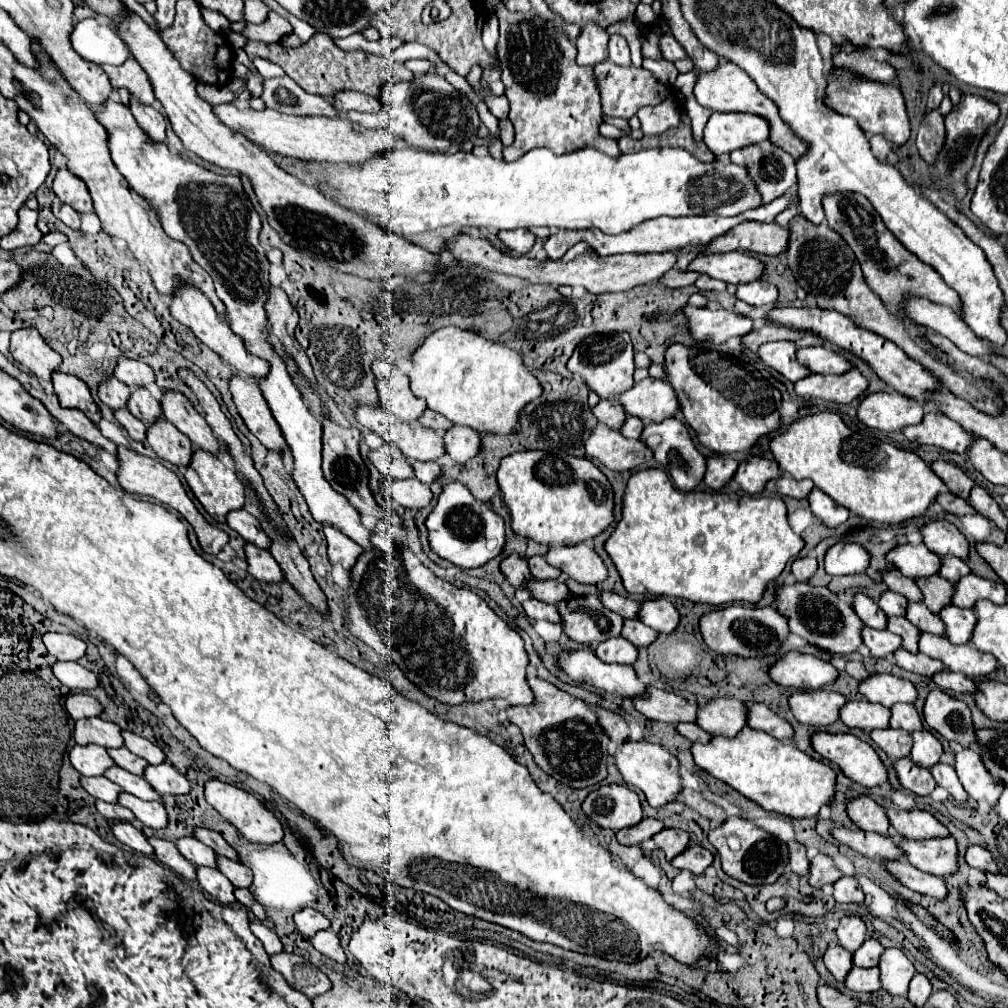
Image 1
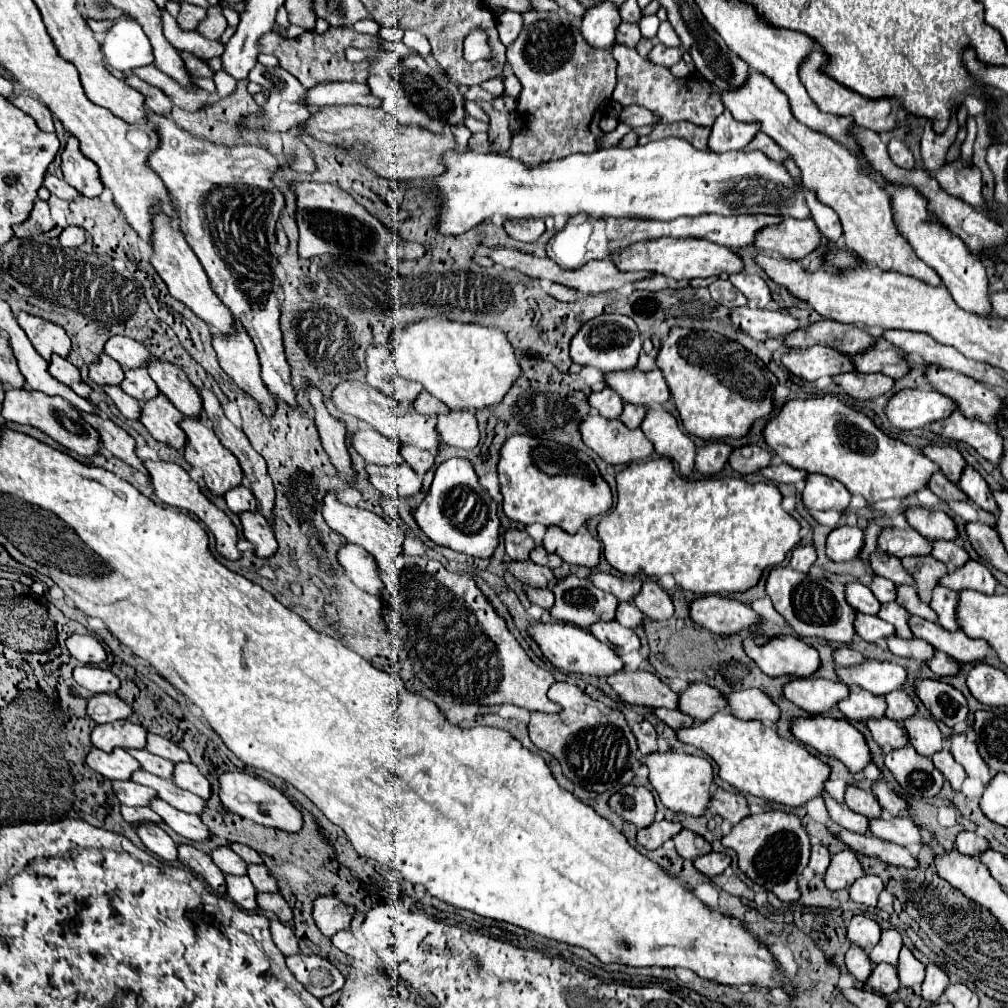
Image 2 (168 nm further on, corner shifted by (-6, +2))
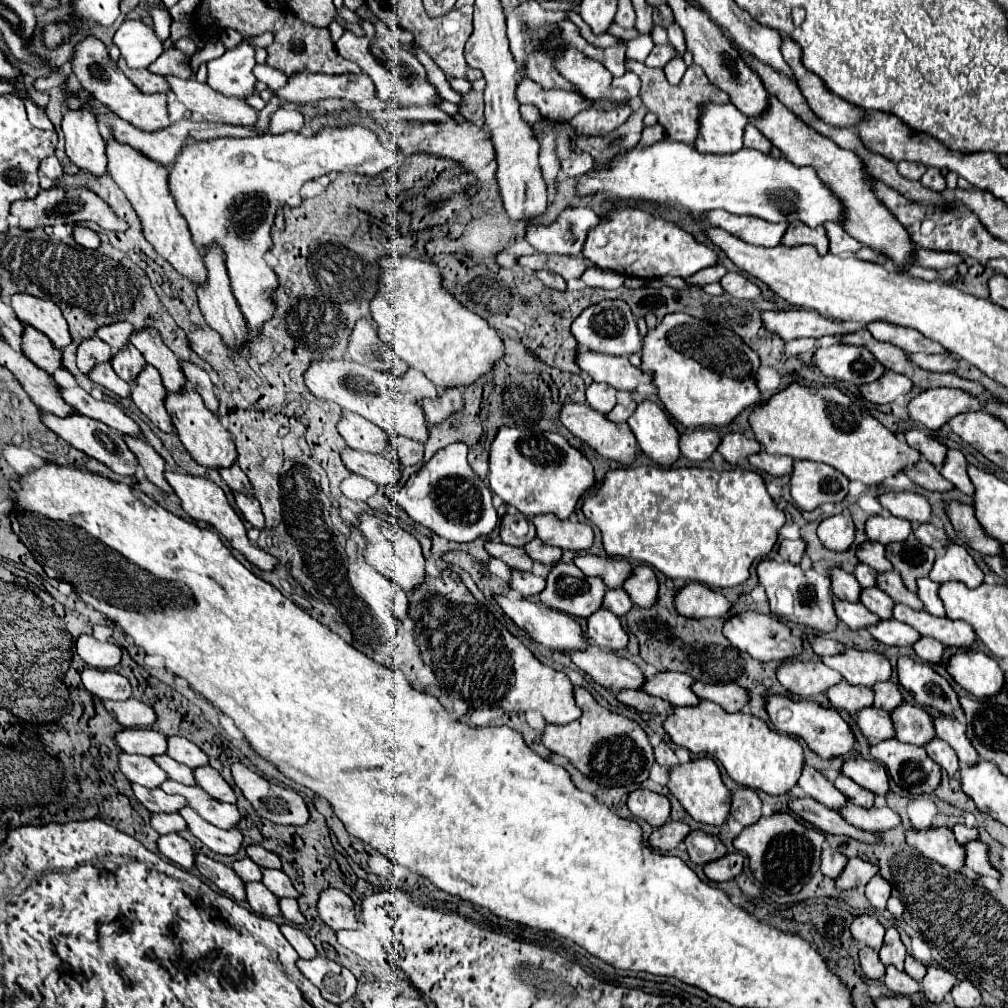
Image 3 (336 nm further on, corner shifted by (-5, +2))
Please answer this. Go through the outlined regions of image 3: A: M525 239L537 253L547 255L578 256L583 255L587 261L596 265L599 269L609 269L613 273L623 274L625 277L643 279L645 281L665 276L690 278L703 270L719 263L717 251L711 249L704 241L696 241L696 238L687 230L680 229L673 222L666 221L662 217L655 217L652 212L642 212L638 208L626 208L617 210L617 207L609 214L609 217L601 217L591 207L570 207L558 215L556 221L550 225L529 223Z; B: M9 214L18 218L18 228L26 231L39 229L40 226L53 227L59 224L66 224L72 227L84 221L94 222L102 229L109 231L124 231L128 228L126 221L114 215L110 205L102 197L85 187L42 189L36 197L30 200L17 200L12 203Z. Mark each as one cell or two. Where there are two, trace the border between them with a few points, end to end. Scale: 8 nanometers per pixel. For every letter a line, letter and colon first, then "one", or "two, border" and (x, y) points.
A: two, border (602, 217), (585, 237), (581, 250), (582, 254)
B: one

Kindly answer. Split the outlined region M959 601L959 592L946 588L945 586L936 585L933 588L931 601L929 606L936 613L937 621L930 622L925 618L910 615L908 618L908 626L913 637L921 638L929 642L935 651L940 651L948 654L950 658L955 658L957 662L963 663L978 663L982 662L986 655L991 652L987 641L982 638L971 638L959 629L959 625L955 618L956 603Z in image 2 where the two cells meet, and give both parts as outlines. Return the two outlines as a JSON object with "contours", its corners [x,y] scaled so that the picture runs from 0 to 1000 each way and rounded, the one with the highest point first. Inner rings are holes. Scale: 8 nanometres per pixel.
{"contours":[[[[929,580],[926,583],[922,601],[929,608],[930,618],[936,621],[936,624],[947,626],[951,620],[947,613],[948,598],[951,596],[951,587]]],[[[903,610],[901,621],[906,632],[922,637],[928,646],[940,649],[953,659],[974,657],[983,647],[980,637],[974,633],[963,633],[952,624],[936,624],[930,616],[923,617],[918,613]]]]}

